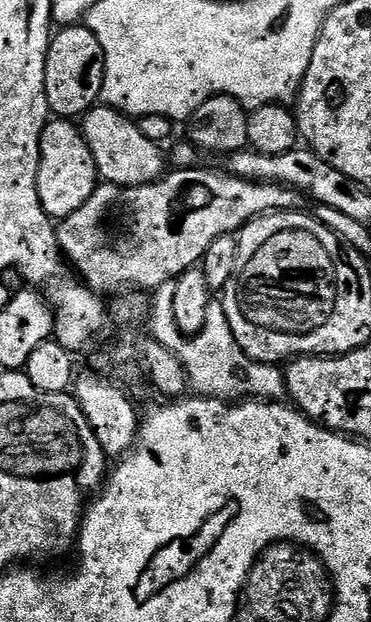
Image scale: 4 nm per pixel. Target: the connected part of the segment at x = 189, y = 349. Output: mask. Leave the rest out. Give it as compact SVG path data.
M163 284L161 288L155 289L150 300L150 315L146 324L152 327L150 335L153 340L162 342L162 346L178 354L188 372L188 382L195 395L229 402L239 402L245 398L259 398L273 402L285 399L286 385L283 371L275 364L260 364L254 358L247 356L242 346L238 346L234 330L230 330L230 322L224 313L223 303L212 303L206 314L206 326L202 326L198 334L186 336L181 332L178 322L174 322L173 302L172 284Z

